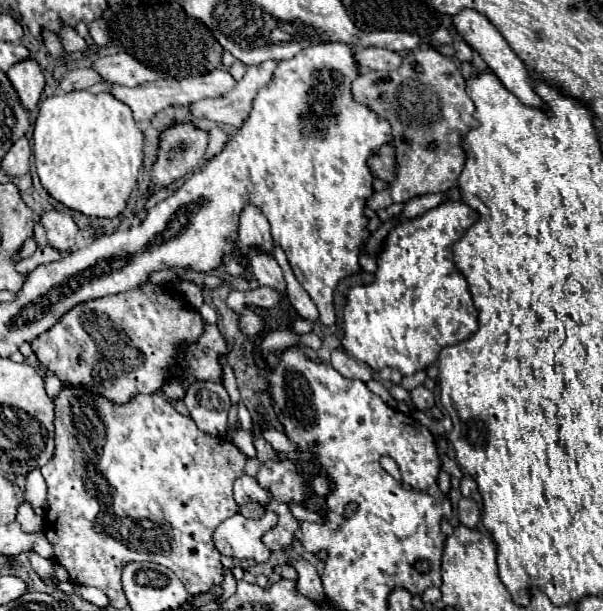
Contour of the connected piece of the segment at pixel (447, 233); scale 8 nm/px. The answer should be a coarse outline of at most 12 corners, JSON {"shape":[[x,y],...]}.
{"shape":[[463,201],[401,221],[353,287],[343,347],[427,369],[477,331]]}

